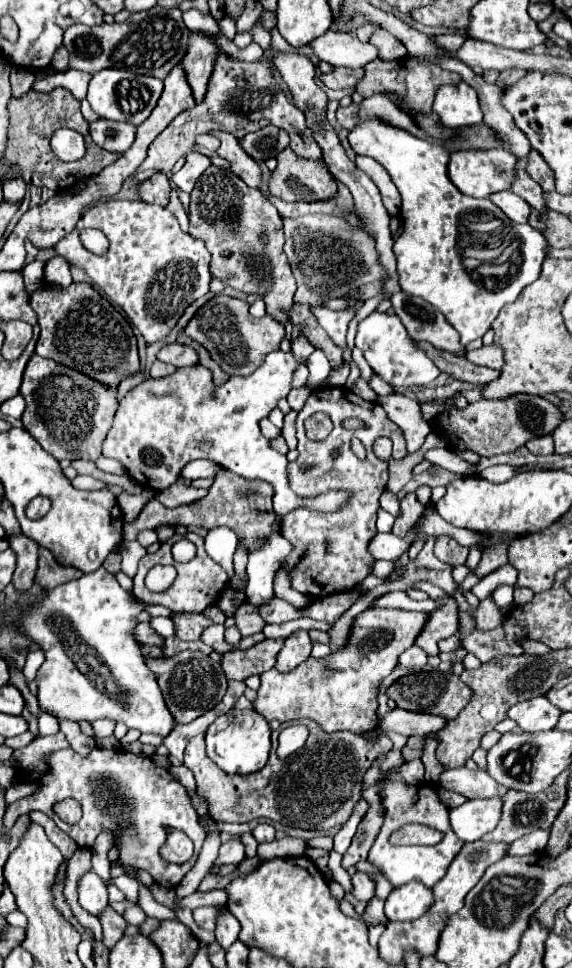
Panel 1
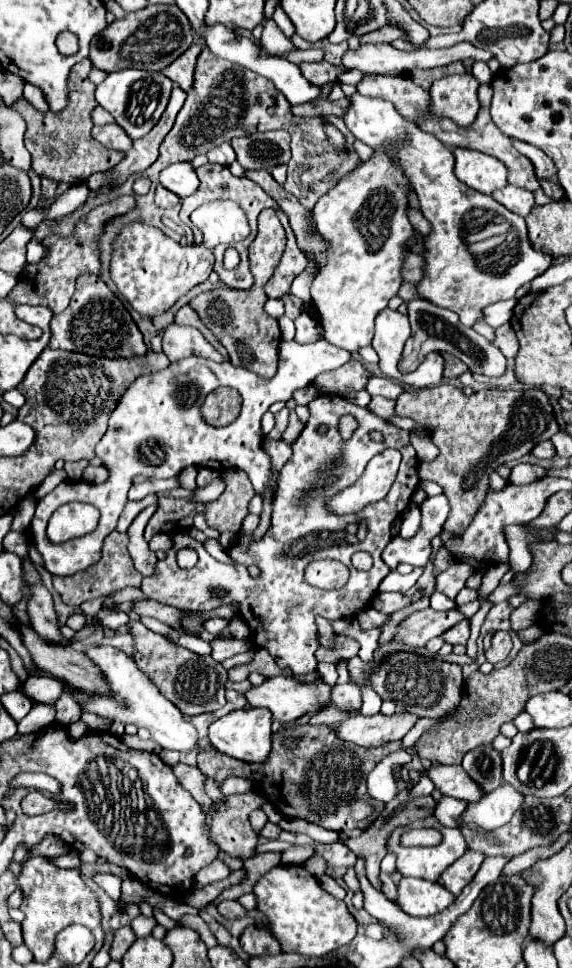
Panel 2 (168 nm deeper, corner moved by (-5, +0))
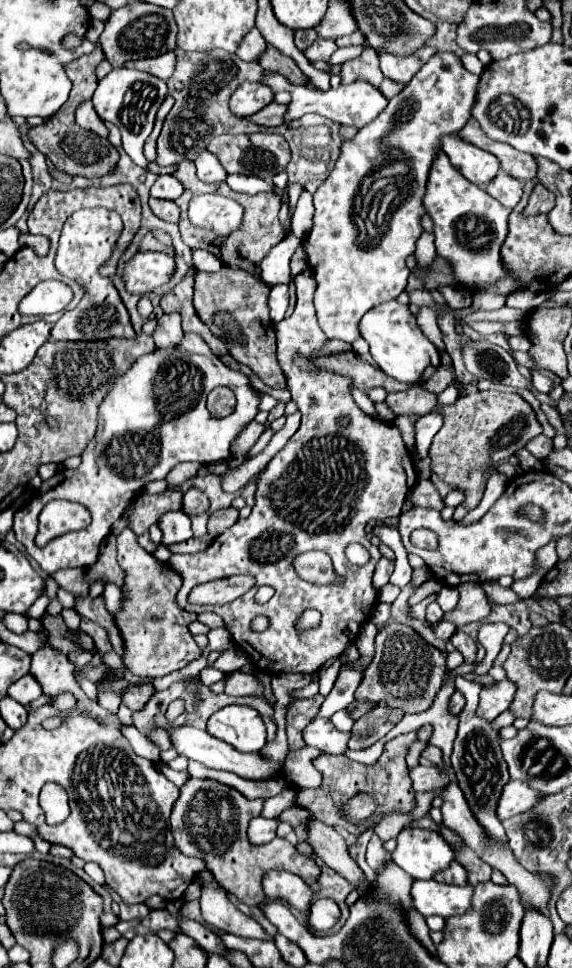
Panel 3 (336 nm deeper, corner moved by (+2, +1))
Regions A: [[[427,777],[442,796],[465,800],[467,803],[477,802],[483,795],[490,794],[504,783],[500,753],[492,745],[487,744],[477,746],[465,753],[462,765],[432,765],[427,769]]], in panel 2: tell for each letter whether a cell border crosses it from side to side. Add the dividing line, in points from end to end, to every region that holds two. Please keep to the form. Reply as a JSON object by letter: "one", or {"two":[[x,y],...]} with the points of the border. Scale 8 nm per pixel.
{"A":{"two":[[462,765],[466,774],[484,794]]}}

